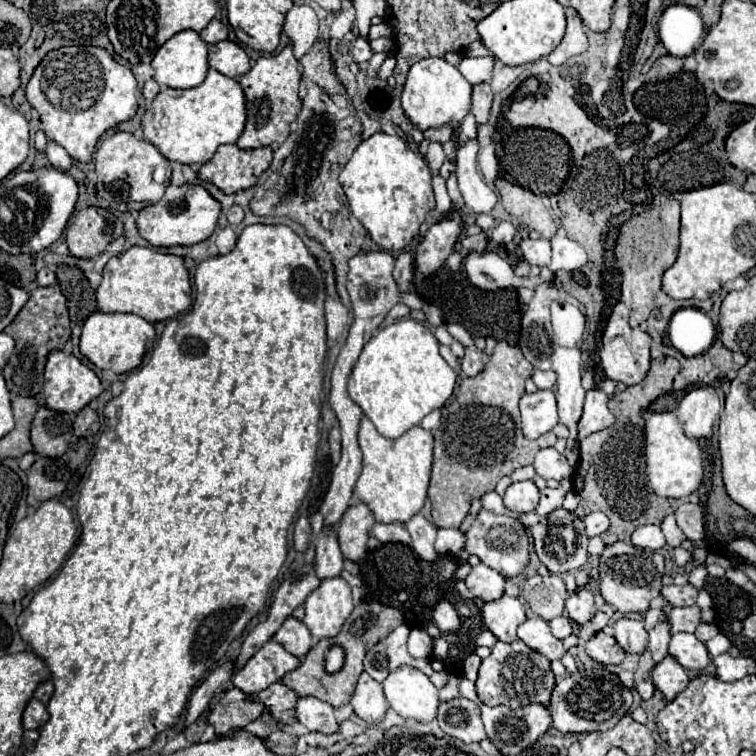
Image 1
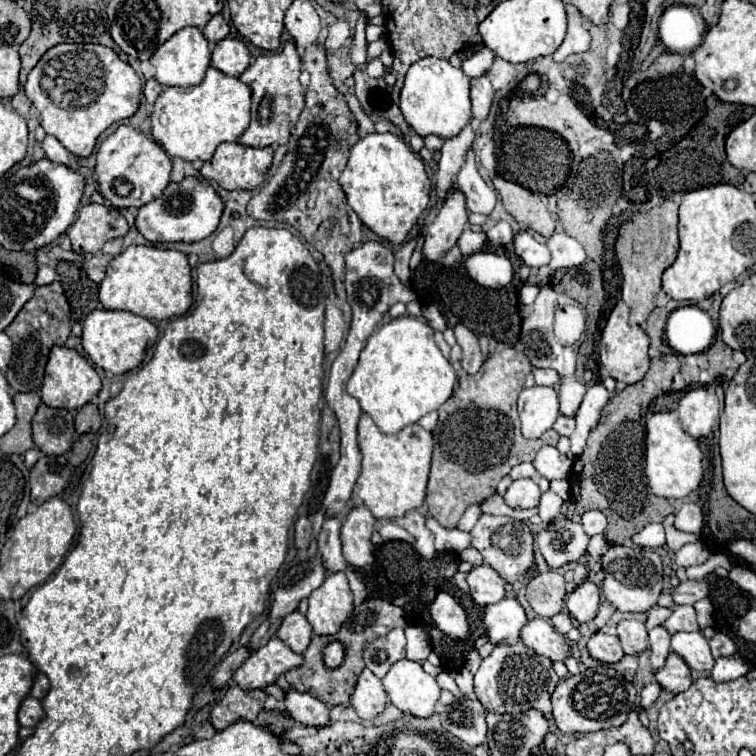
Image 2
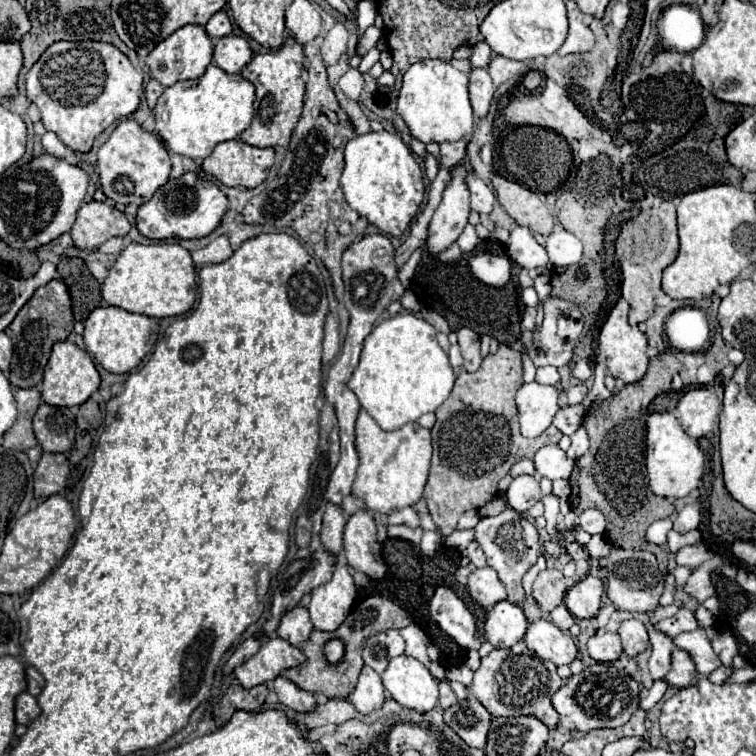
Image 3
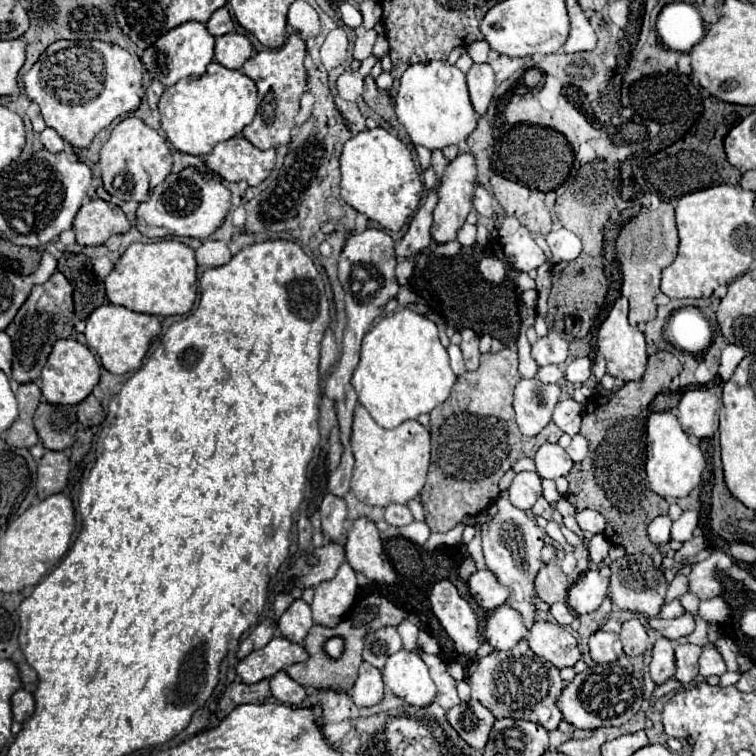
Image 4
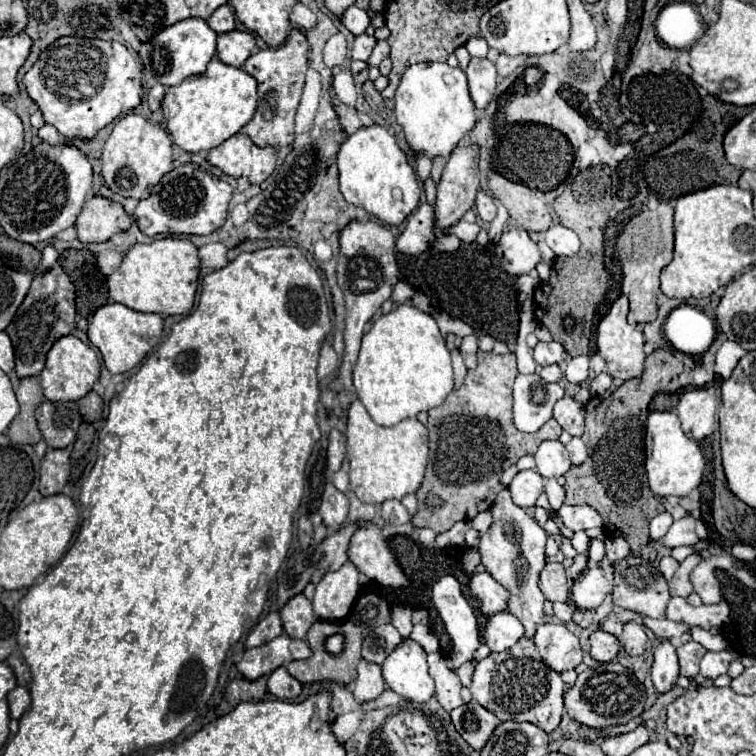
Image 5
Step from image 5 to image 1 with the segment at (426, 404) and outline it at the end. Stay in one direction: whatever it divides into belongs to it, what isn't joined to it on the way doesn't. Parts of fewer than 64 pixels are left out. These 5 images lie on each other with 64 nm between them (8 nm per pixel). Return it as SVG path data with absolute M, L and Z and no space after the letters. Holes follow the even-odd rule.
M412 318L398 320L380 332L376 332L364 346L354 370L348 378L348 394L362 408L362 412L372 420L376 430L386 438L398 438L412 426L418 426L420 420L436 408L442 408L452 396L458 374L446 364L438 352L438 342L432 330L426 324L420 324Z

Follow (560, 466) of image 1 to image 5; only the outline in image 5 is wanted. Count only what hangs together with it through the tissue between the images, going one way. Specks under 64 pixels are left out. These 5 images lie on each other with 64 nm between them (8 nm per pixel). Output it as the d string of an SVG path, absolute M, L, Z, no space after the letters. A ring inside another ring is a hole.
M544 440L534 458L538 472L544 478L560 478L572 466L568 452L560 440Z

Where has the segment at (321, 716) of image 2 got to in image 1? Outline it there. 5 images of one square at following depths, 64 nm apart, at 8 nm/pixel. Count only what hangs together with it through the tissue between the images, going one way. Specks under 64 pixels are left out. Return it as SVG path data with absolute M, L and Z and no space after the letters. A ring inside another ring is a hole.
M302 696L296 700L296 718L308 730L334 734L338 732L338 720L334 716L334 708L314 696Z

